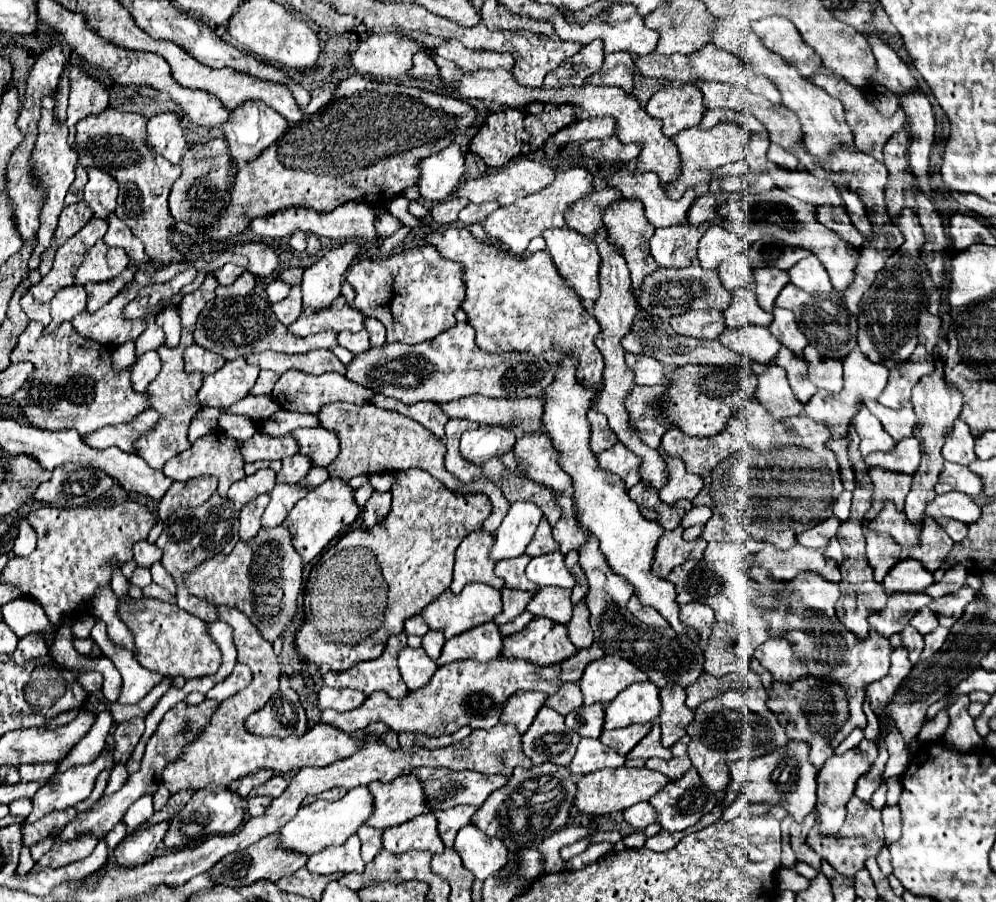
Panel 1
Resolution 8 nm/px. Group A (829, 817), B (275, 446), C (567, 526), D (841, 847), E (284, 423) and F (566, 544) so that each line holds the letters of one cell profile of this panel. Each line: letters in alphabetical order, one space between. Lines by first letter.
A
B
C F
D
E

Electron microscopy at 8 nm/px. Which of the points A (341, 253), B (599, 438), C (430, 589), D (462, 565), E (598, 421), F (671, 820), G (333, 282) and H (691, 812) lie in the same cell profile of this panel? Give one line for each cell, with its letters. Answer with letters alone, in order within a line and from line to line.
A G
B E
C
D
F H

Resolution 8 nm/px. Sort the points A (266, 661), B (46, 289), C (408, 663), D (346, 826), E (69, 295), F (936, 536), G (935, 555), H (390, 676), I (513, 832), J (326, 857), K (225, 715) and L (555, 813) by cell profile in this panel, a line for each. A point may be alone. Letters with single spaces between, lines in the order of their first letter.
A K
B
C
D
E
F G
H
I L
J

